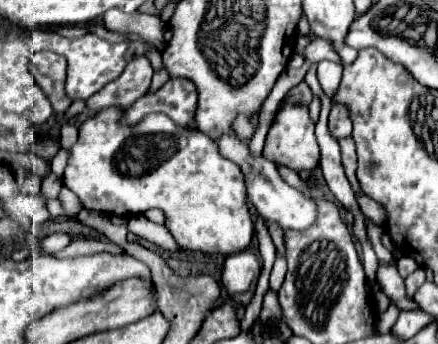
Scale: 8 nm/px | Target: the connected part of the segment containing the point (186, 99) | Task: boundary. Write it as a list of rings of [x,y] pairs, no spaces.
[[[170,78],[160,90],[148,92],[146,96],[138,98],[130,108],[126,108],[122,114],[122,124],[134,126],[144,116],[162,112],[168,114],[180,128],[190,128],[196,104],[198,104],[198,88],[192,84],[192,80]]]

